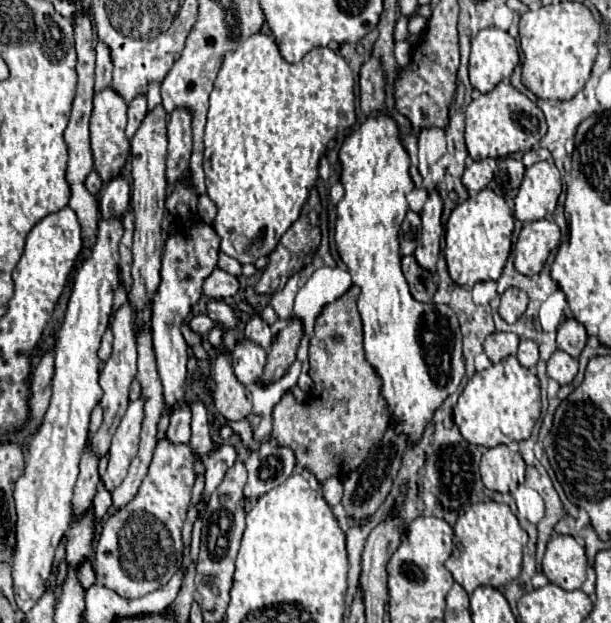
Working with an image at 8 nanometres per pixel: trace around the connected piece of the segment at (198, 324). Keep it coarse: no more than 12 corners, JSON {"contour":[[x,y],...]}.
{"contour":[[194,316],[188,326],[204,336],[216,324],[208,316]]}

